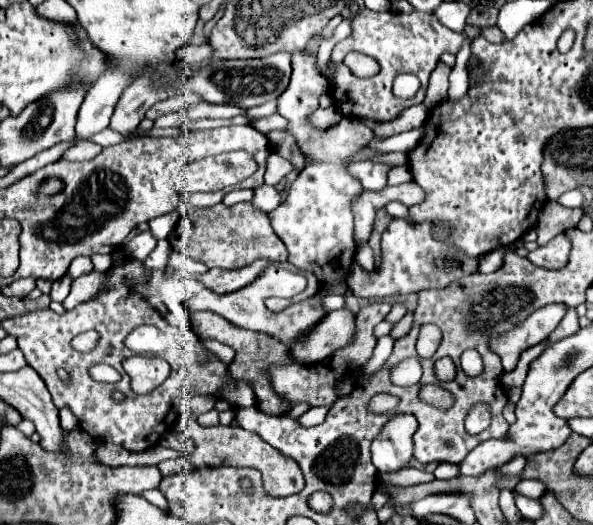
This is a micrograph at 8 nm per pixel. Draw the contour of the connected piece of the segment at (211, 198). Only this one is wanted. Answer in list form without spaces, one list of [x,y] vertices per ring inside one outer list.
[[[224,189],[224,191],[216,191],[216,193],[198,193],[198,195],[188,197],[186,201],[192,203],[194,207],[208,207],[208,205],[220,203],[220,199],[222,199],[222,195],[224,195],[226,191],[228,191],[228,189]]]

